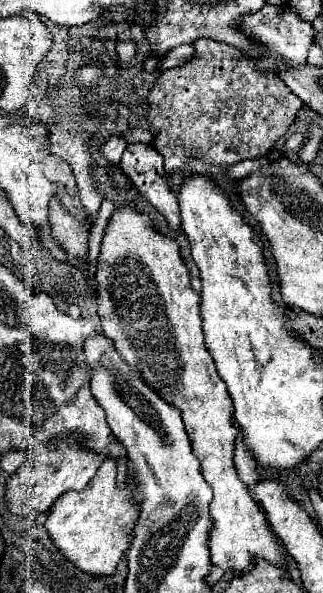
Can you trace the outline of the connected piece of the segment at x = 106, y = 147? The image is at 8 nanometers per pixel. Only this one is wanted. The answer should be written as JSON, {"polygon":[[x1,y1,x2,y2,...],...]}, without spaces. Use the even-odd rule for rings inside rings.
{"polygon":[[111,136,111,138,107,138,103,142,101,152,111,164,119,164,121,162,121,154,123,154,125,148,127,148,127,142,121,136]]}

